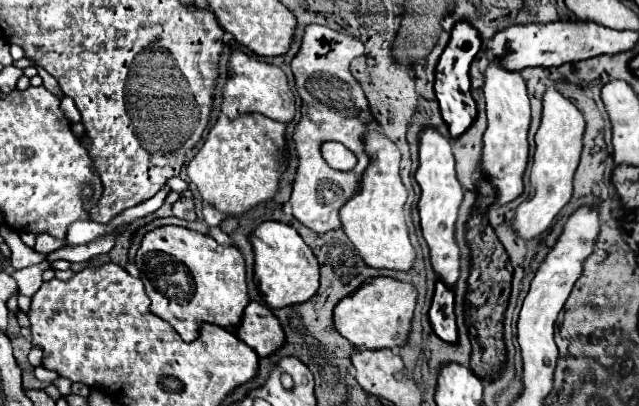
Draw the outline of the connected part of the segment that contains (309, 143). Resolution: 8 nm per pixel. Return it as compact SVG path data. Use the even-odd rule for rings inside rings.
M308 25L300 43L300 51L292 59L296 91L302 99L302 119L292 133L298 155L298 169L292 181L290 205L294 217L316 233L326 233L340 227L338 211L356 193L360 177L368 165L362 135L374 117L358 81L350 73L350 63L358 55L364 55L362 41L324 25ZM324 141L338 141L346 145L358 157L356 167L352 171L330 169L320 155L320 145Z

